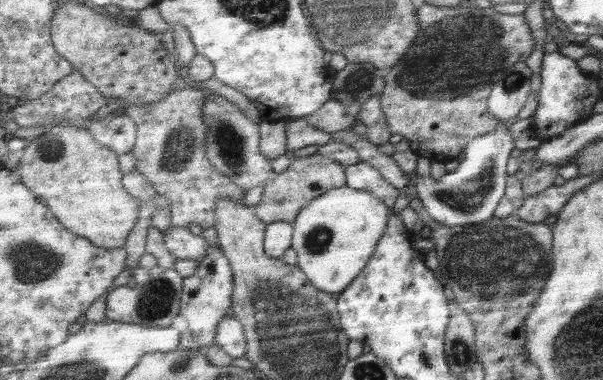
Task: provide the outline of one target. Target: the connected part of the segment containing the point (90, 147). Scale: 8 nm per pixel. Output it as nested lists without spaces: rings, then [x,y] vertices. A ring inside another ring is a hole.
[[[54,125],[43,130],[42,135],[31,140],[20,153],[22,157],[16,171],[23,181],[27,181],[27,185],[31,185],[31,189],[35,189],[35,193],[39,193],[39,197],[47,201],[51,209],[55,209],[55,217],[59,215],[59,221],[63,221],[67,229],[75,229],[76,234],[106,249],[124,248],[127,245],[127,237],[131,237],[131,233],[135,233],[135,225],[139,225],[139,199],[123,187],[122,157],[100,144],[90,129]]]

